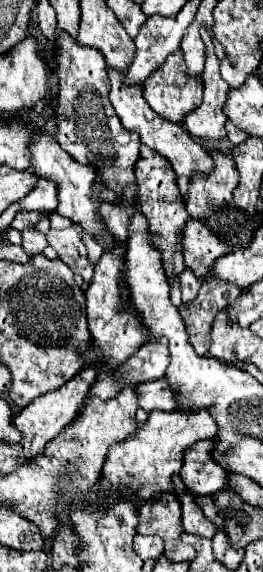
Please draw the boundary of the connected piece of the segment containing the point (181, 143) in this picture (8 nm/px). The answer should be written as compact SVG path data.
M107 67L109 79L111 79L111 91L109 91L109 99L113 103L113 109L117 113L117 117L121 119L123 127L129 131L137 131L141 137L141 143L149 145L151 149L155 149L157 153L161 153L163 157L167 157L175 169L177 175L191 175L193 171L201 171L207 173L213 167L213 161L209 157L209 153L191 139L191 135L183 129L177 127L175 123L169 123L165 119L161 119L161 115L157 115L149 103L145 103L143 99L143 85L125 85L125 71L117 71L113 67Z

